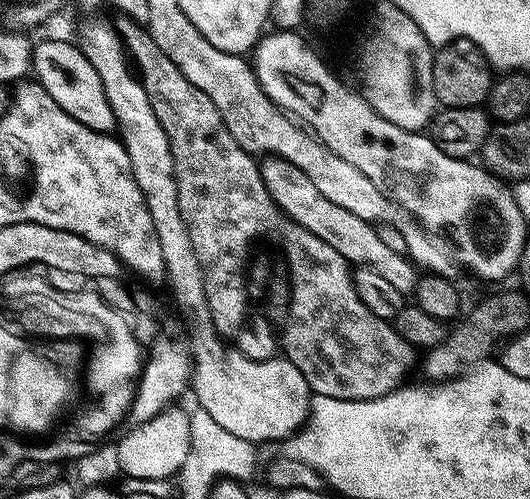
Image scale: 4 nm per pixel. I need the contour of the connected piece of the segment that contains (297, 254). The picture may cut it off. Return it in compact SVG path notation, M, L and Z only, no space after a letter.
M283 214L277 218L277 224L269 228L269 238L274 236L279 238L289 266L289 316L281 344L286 359L303 374L310 391L314 395L340 400L374 400L396 391L415 362L416 347L386 317L375 315L362 302L356 285L353 285L353 274L345 256L301 224L285 219Z

